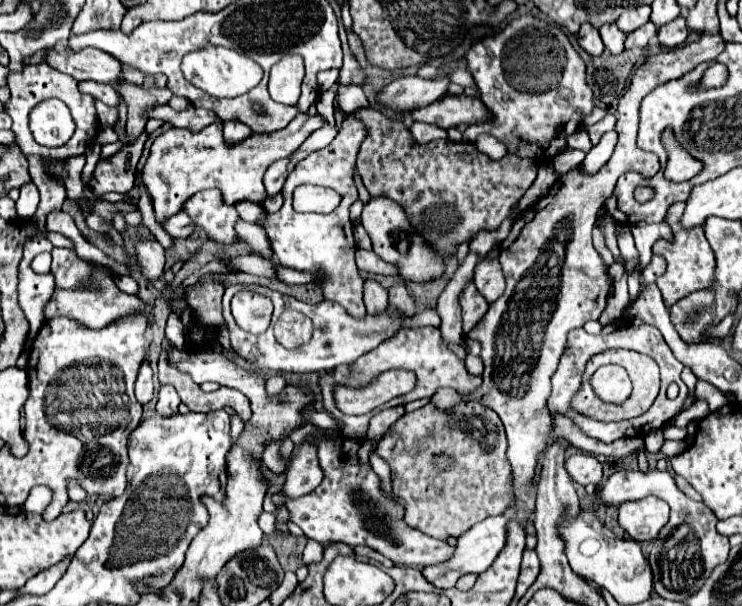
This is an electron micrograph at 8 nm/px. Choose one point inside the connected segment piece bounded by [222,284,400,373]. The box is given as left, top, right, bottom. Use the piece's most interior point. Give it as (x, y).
(339, 339)

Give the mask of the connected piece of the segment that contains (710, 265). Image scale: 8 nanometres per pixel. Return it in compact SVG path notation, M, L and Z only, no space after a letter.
M672 203L668 207L666 223L672 227L674 239L672 241L658 239L654 243L654 247L652 247L652 251L658 253L658 255L664 255L664 259L668 263L664 275L656 281L658 289L662 291L662 297L664 297L664 303L666 305L672 305L680 297L686 297L686 295L690 295L694 291L702 291L702 289L712 287L714 273L716 273L716 257L714 257L714 251L712 251L712 247L708 245L708 241L704 237L704 229L702 227L684 229L682 223L680 223L682 213L684 213L684 207L686 207L686 203Z

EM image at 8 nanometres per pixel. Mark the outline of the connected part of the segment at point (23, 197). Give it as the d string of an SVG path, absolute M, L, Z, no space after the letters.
M26 183L19 189L20 196L16 201L16 212L20 219L30 219L36 213L40 201L38 187L34 183Z

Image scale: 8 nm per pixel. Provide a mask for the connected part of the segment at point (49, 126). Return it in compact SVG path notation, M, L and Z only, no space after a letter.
M44 99L30 113L30 131L42 145L64 145L74 131L68 107L60 99Z

